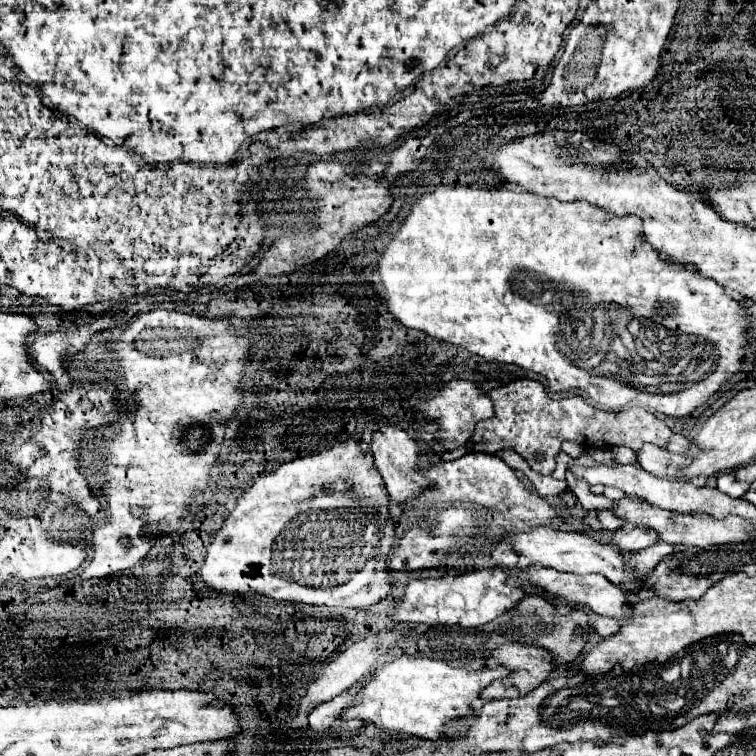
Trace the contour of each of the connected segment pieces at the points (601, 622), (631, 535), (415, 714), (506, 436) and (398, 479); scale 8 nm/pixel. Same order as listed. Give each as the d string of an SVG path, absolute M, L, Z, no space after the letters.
M592 615L592 629L600 635L600 637L608 637L614 631L618 631L620 621L612 619L612 617L600 617L600 615Z
M642 527L618 529L618 531L614 531L614 537L612 537L612 545L618 547L624 555L646 549L652 543L656 543L656 535L650 531L642 531Z
M400 655L394 661L378 663L374 667L372 679L360 689L354 705L342 711L340 719L360 719L386 731L400 731L424 739L440 739L444 737L444 725L448 725L450 719L470 715L472 699L478 697L480 689L506 675L508 673L504 667L466 671L428 657Z
M518 379L498 389L492 389L490 399L494 403L494 417L478 423L478 429L474 431L468 443L468 449L480 453L496 453L504 447L510 447L518 455L522 455L534 471L542 475L550 475L554 471L554 457L560 451L562 441L576 441L584 449L624 445L634 451L640 451L644 443L666 447L668 437L672 433L662 419L642 407L630 407L618 413L602 411L586 403L580 395L554 397L540 381L532 379Z
M378 417L376 421L378 429L372 433L372 443L370 443L370 451L374 455L374 463L384 479L384 485L392 497L392 501L402 503L410 497L414 497L418 491L422 491L422 487L426 487L426 479L422 479L422 475L418 475L418 443L408 437L406 431L402 431L400 427L396 427L392 421Z

